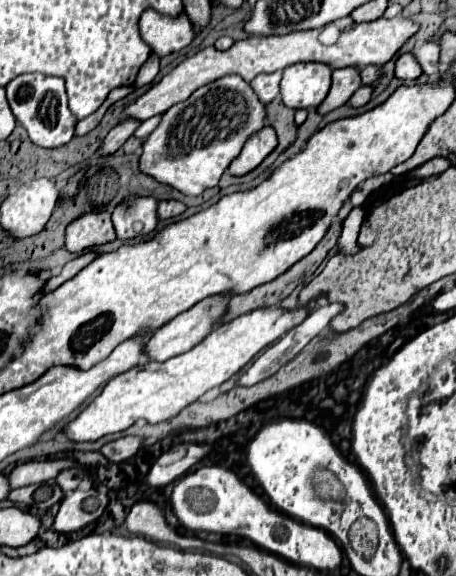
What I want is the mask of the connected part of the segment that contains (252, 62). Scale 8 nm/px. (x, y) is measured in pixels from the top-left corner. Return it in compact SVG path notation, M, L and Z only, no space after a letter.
M339 18L335 22L331 22L331 26L335 26L339 30L337 40L335 42L323 42L321 34L325 32L325 28L309 30L305 32L305 36L299 38L299 32L293 34L273 34L273 36L251 36L245 40L235 42L229 50L221 52L215 46L207 46L203 50L199 50L197 54L185 58L177 68L173 68L167 76L163 76L157 84L153 84L141 98L137 98L125 112L123 116L133 116L139 120L147 120L155 114L163 114L165 110L169 110L173 104L183 102L191 92L195 92L197 88L215 82L217 78L223 78L227 74L239 74L245 82L251 82L257 74L261 72L275 72L275 70L283 70L285 66L297 64L297 62L323 62L329 64L333 68L345 68L345 66L357 66L357 68L365 68L369 64L381 66L385 62L389 62L393 58L393 54L405 44L405 40L409 36L413 36L417 32L417 24L413 24L407 18L379 18L379 20L364 22L357 24L351 18Z

